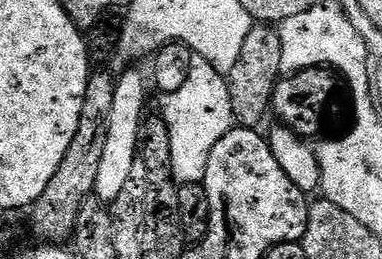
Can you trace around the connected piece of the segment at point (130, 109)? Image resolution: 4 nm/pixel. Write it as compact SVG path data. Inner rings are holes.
M127 72L123 77L120 75L113 94L113 110L109 110L109 134L105 138L105 155L101 157L93 193L102 204L110 206L114 202L128 180L135 158L139 156L139 130L145 119L143 107L146 104L147 88L143 85L142 74Z

